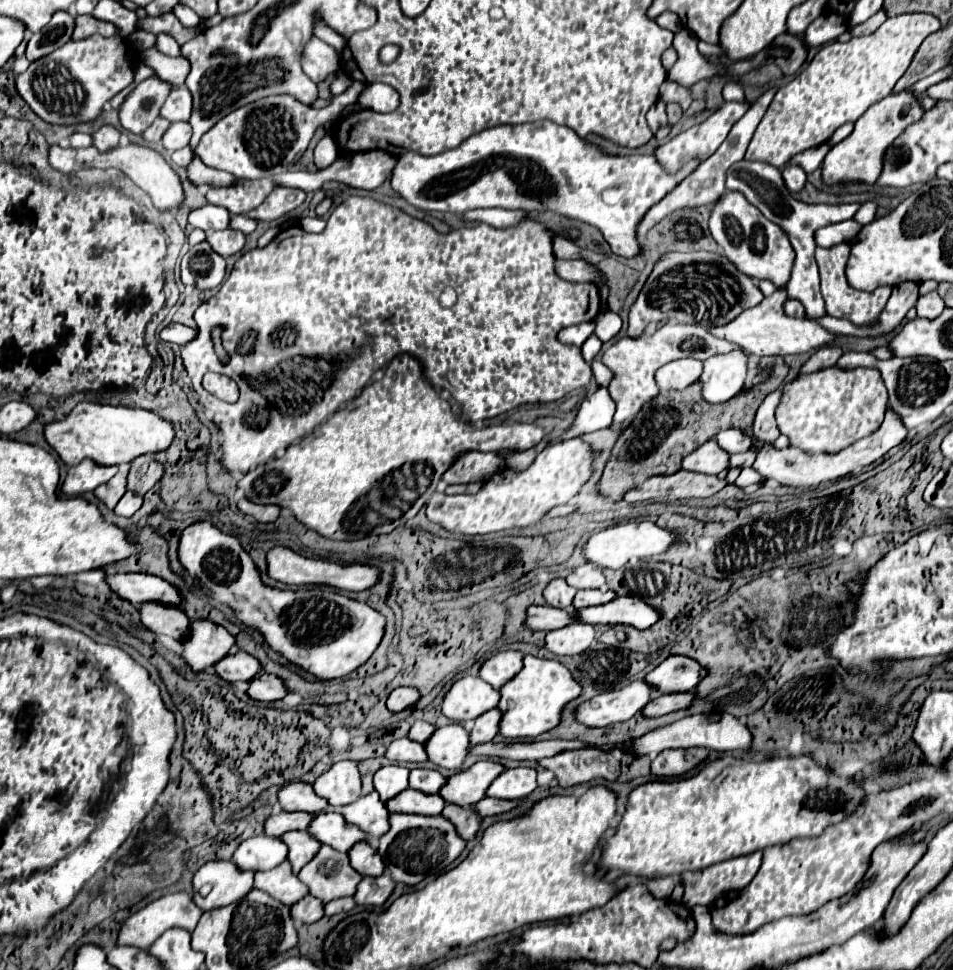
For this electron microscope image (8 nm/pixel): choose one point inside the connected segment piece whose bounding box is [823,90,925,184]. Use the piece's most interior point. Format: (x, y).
(859, 157)

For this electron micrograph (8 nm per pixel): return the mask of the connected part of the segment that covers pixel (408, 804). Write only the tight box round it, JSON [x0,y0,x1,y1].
[387,788,445,816]

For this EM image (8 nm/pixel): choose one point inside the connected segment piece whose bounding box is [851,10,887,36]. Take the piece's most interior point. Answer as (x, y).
(876, 20)

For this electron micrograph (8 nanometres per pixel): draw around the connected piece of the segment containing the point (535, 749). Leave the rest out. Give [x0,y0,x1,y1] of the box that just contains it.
[471,740,591,760]

